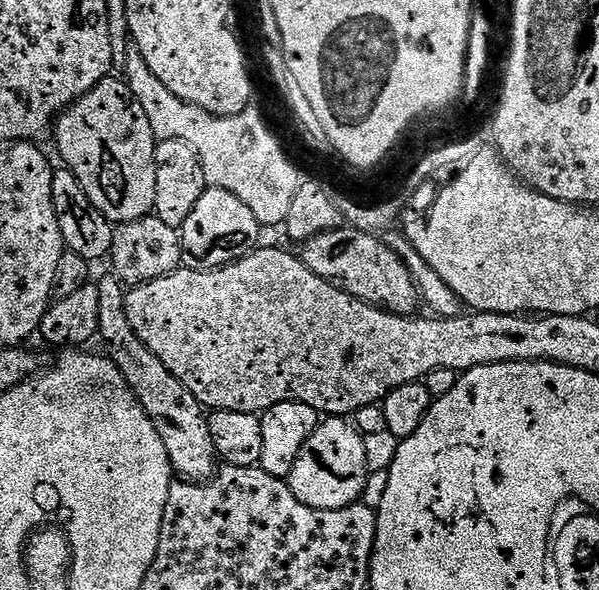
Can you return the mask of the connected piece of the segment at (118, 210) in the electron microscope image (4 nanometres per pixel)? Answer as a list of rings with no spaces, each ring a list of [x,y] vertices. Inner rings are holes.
[[[108,75],[99,81],[92,89],[88,90],[83,96],[76,98],[65,109],[58,114],[57,120],[53,125],[53,133],[55,129],[55,145],[59,148],[59,153],[63,156],[62,164],[70,169],[71,174],[81,183],[81,187],[85,191],[85,195],[93,203],[93,207],[97,207],[97,211],[101,211],[106,215],[108,222],[122,223],[124,221],[137,221],[140,217],[148,216],[155,208],[155,187],[157,185],[157,173],[155,171],[155,142],[156,138],[149,121],[145,117],[145,111],[141,109],[140,103],[130,93],[130,87],[123,79],[114,81],[114,76]]]

